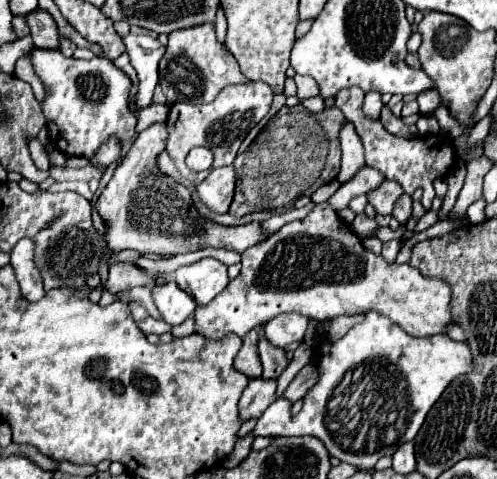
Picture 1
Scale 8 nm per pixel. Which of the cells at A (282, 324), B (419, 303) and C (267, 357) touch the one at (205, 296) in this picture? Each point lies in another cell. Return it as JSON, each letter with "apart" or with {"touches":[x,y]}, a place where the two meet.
{"A":"apart","B":{"touches":[215,297]},"C":"apart"}

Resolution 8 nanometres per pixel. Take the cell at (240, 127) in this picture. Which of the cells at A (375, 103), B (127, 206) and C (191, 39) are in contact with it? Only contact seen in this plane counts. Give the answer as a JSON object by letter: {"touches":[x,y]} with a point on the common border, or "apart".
{"A":"apart","B":{"touches":[167,135]},"C":{"touches":[213,99]}}

